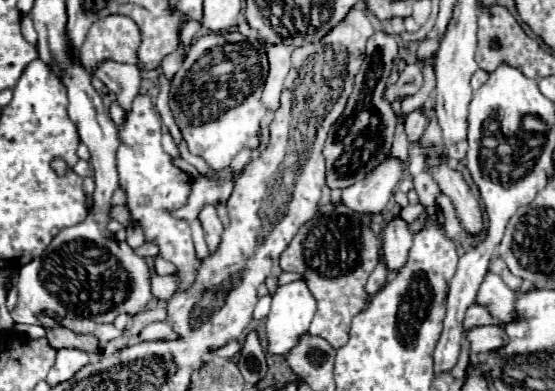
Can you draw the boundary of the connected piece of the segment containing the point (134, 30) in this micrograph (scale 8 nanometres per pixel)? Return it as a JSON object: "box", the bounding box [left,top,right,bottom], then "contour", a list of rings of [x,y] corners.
{"box":[80,16,140,74],"contour":[[[106,16],[106,18],[100,18],[92,24],[88,36],[86,36],[86,42],[80,50],[80,62],[82,66],[94,74],[96,66],[102,64],[104,60],[114,60],[114,62],[126,62],[126,64],[136,64],[136,50],[138,50],[138,42],[140,42],[140,30],[138,26],[134,24],[132,18],[128,16]]]}

